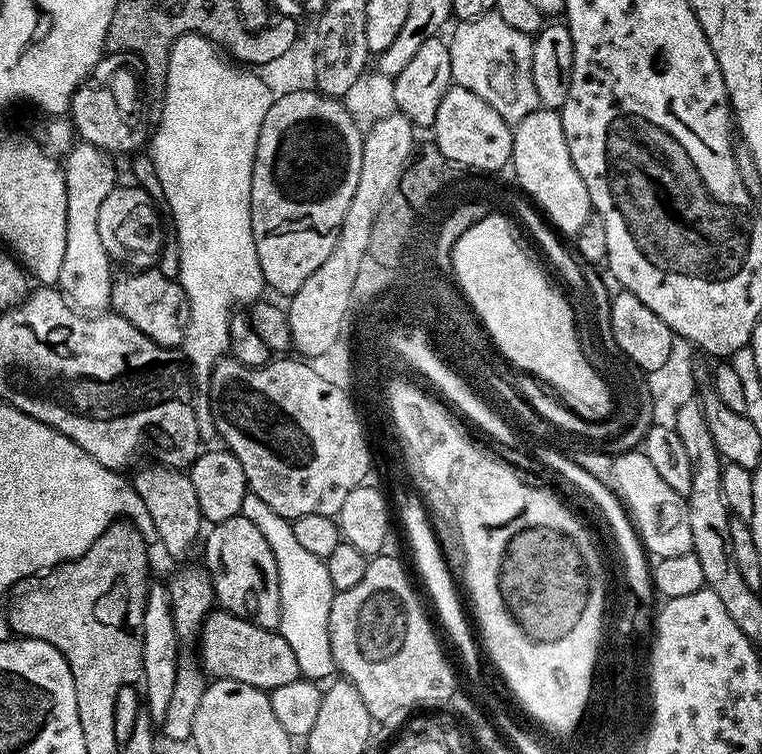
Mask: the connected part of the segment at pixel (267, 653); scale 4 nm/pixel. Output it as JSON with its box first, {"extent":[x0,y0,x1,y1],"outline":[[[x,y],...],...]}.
{"extent":[198,610,301,690],"outline":[[[213,610],[209,613],[198,637],[199,644],[198,660],[209,677],[246,682],[265,690],[286,686],[286,682],[301,679],[298,658],[294,658],[290,642],[286,642],[278,630],[254,626],[254,622],[229,612]]]}

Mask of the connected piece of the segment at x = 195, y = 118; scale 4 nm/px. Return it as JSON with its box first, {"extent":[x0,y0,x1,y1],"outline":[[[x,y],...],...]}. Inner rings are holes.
{"extent":[150,32,274,442],"outline":[[[189,32],[176,39],[168,54],[167,72],[168,77],[164,80],[164,109],[160,112],[160,125],[157,128],[155,125],[150,140],[150,159],[156,168],[159,191],[164,192],[164,200],[176,223],[176,240],[180,243],[178,283],[190,302],[190,322],[186,326],[182,352],[190,365],[195,387],[200,389],[194,396],[196,421],[201,441],[208,442],[215,441],[217,434],[208,393],[204,389],[212,381],[216,363],[229,355],[230,322],[239,309],[236,307],[239,304],[251,305],[266,292],[252,233],[250,182],[262,118],[266,118],[266,110],[270,110],[274,97],[256,70],[233,62],[212,41],[196,32]]]}

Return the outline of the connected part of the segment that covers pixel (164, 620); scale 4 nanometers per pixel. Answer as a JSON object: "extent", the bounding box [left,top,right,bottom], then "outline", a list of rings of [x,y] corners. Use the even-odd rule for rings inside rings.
{"extent":[142,583,182,722],"outline":[[[153,583],[148,590],[148,605],[142,618],[142,662],[144,674],[142,677],[142,698],[146,703],[146,711],[153,721],[161,722],[166,718],[170,698],[173,697],[175,674],[178,673],[181,659],[182,643],[175,634],[174,614],[171,613],[171,596],[169,585]]]}

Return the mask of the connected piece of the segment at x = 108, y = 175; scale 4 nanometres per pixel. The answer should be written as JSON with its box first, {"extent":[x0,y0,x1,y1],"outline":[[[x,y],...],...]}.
{"extent":[57,141,117,312],"outline":[[[84,141],[75,143],[62,162],[64,181],[66,182],[66,251],[62,260],[62,269],[59,270],[57,285],[65,297],[80,310],[88,312],[100,312],[109,307],[112,297],[112,282],[114,272],[111,272],[112,259],[106,254],[102,238],[98,233],[99,207],[110,190],[117,187],[115,160],[111,153],[102,151],[100,147]]]}

